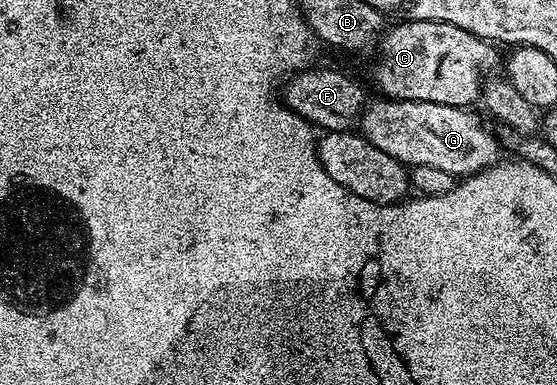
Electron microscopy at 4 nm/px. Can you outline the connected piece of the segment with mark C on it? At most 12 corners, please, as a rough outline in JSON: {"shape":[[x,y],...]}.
{"shape":[[450,22],[379,37],[390,100],[468,108],[497,71],[495,43]]}

